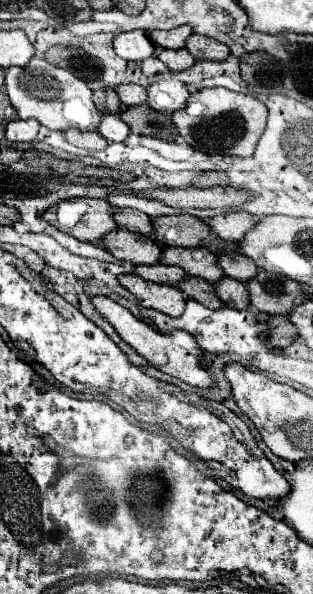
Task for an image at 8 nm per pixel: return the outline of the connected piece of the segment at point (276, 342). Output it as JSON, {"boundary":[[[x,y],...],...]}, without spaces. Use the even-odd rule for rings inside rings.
{"boundary":[[[270,316],[268,318],[268,340],[274,348],[286,348],[294,342],[296,330],[292,330],[292,324],[288,324],[288,316]]]}

